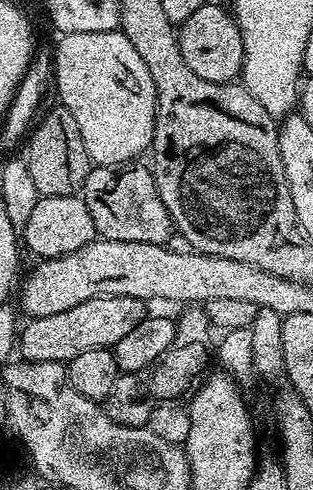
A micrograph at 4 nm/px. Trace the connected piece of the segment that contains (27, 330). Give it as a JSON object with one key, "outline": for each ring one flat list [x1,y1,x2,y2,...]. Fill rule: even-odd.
{"outline":[[108,295,83,301,71,309,63,309,63,313,51,313,51,317,30,318,29,324,19,331,20,358,27,363,68,364,79,353,87,353,87,349,111,349,146,319,145,307,147,303,143,299]]}

